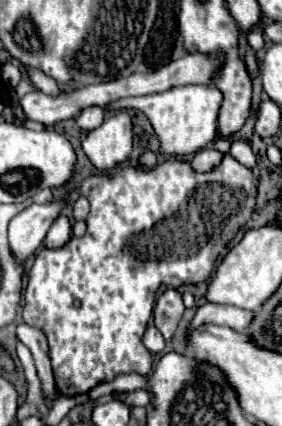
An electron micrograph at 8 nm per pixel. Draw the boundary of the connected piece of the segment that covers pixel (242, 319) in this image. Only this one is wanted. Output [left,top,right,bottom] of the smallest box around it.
[186,303,252,337]

